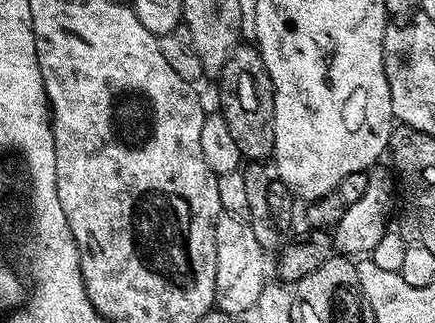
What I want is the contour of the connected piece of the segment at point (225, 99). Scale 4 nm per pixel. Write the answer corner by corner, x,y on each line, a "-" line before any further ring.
250,44
236,47
218,74
220,81
220,113
228,121
232,137
243,158
262,161
274,152
275,145
275,93
274,83
259,50

